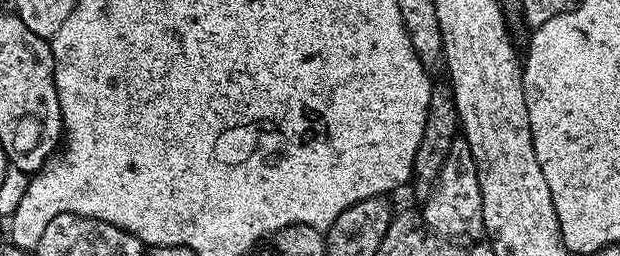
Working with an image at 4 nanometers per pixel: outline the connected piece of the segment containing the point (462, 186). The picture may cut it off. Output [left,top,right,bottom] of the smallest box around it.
[423,135,483,238]

